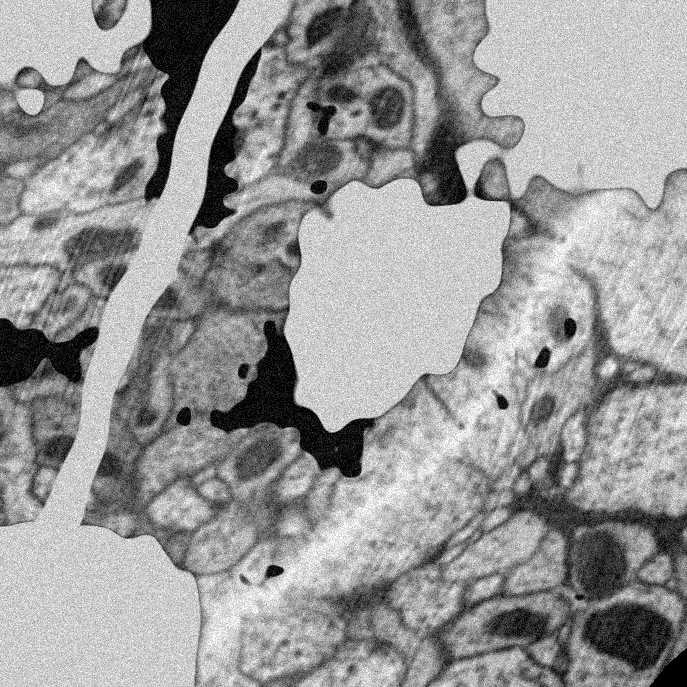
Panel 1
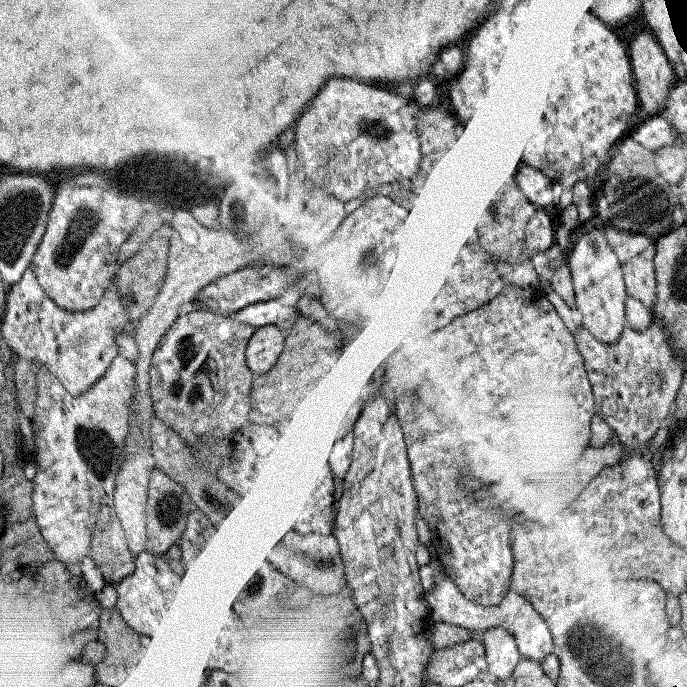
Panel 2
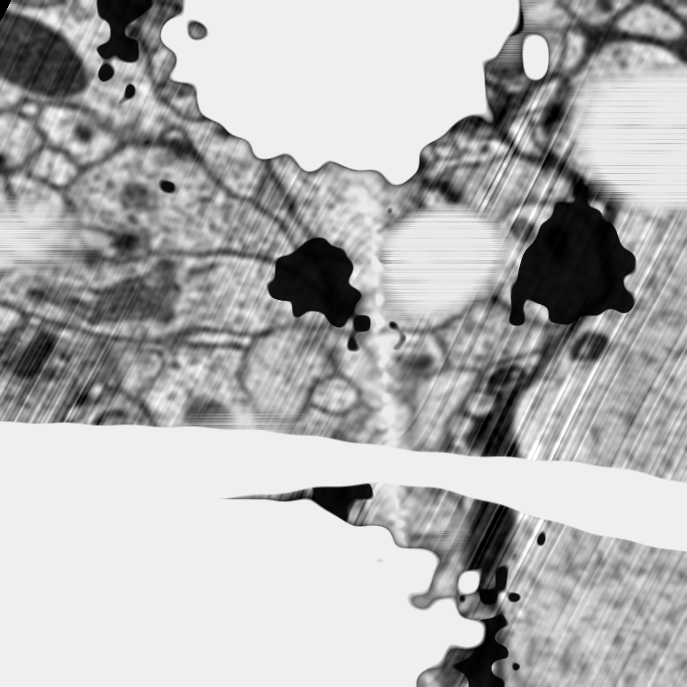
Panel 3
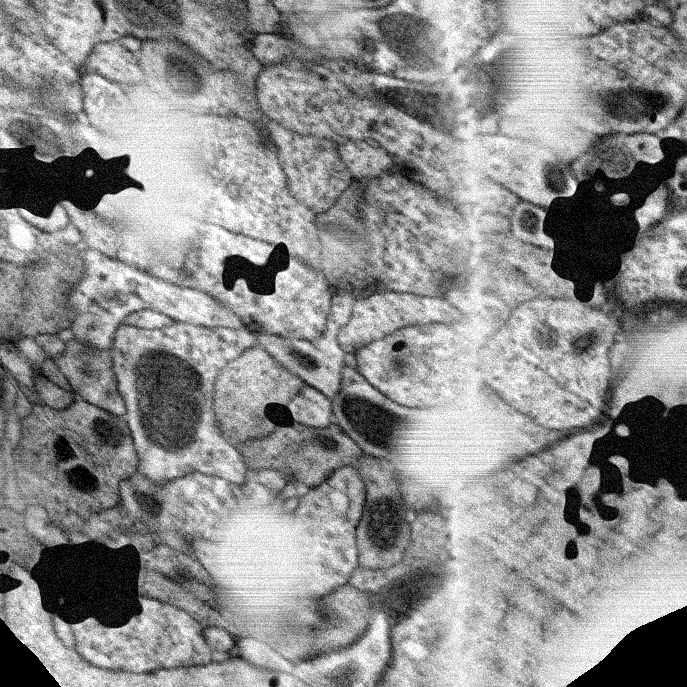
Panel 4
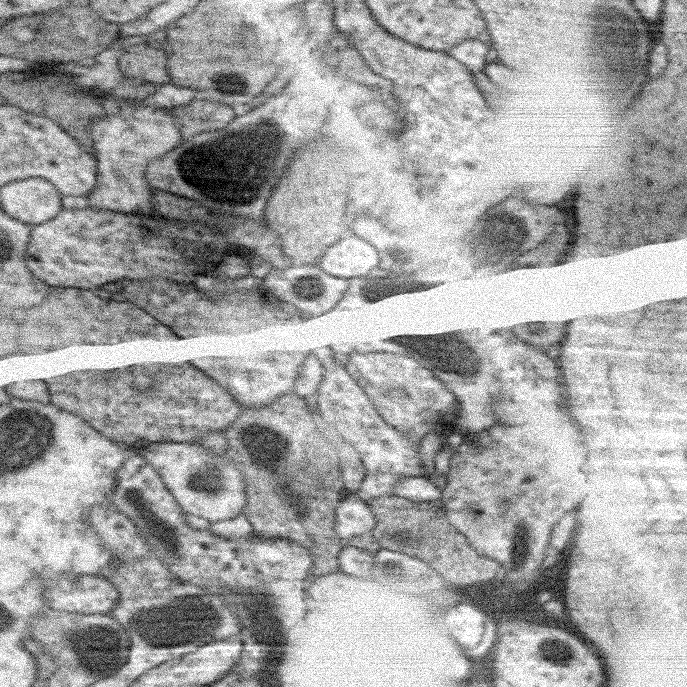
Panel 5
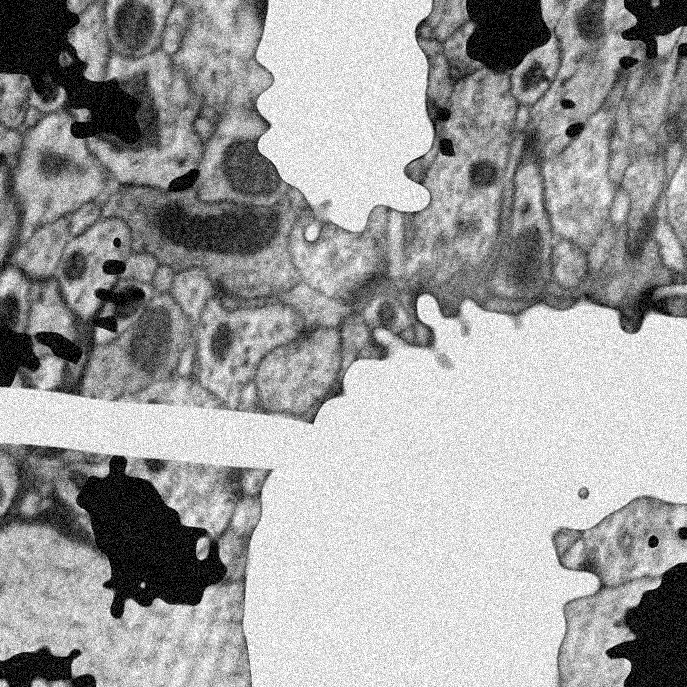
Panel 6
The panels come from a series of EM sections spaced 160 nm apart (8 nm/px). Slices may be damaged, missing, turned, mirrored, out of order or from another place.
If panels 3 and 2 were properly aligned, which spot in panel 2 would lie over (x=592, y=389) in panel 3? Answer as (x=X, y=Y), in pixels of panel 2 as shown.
(x=230, y=92)

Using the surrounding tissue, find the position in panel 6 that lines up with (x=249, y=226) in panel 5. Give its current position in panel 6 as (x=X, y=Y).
(x=461, y=272)

